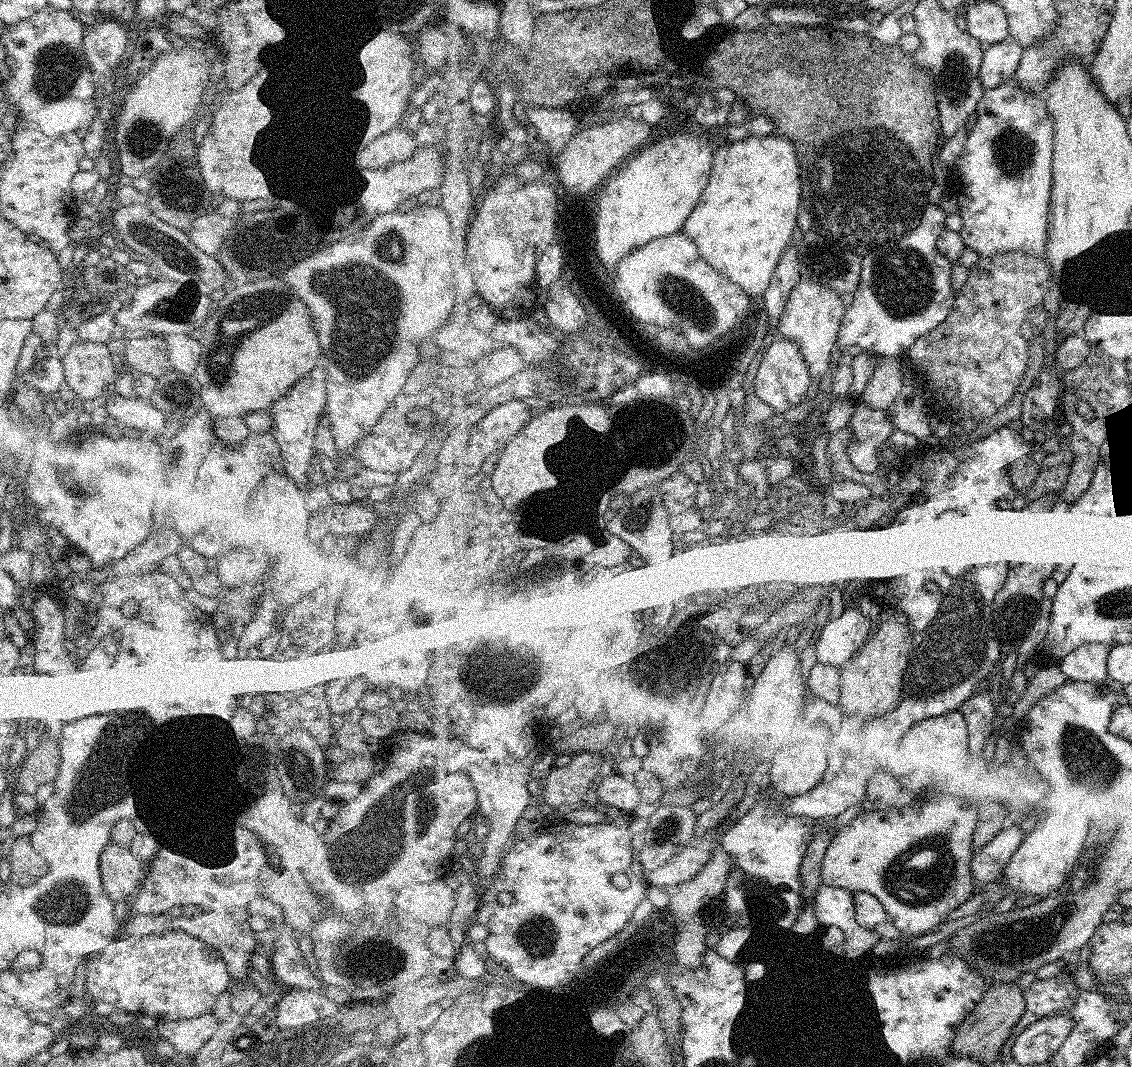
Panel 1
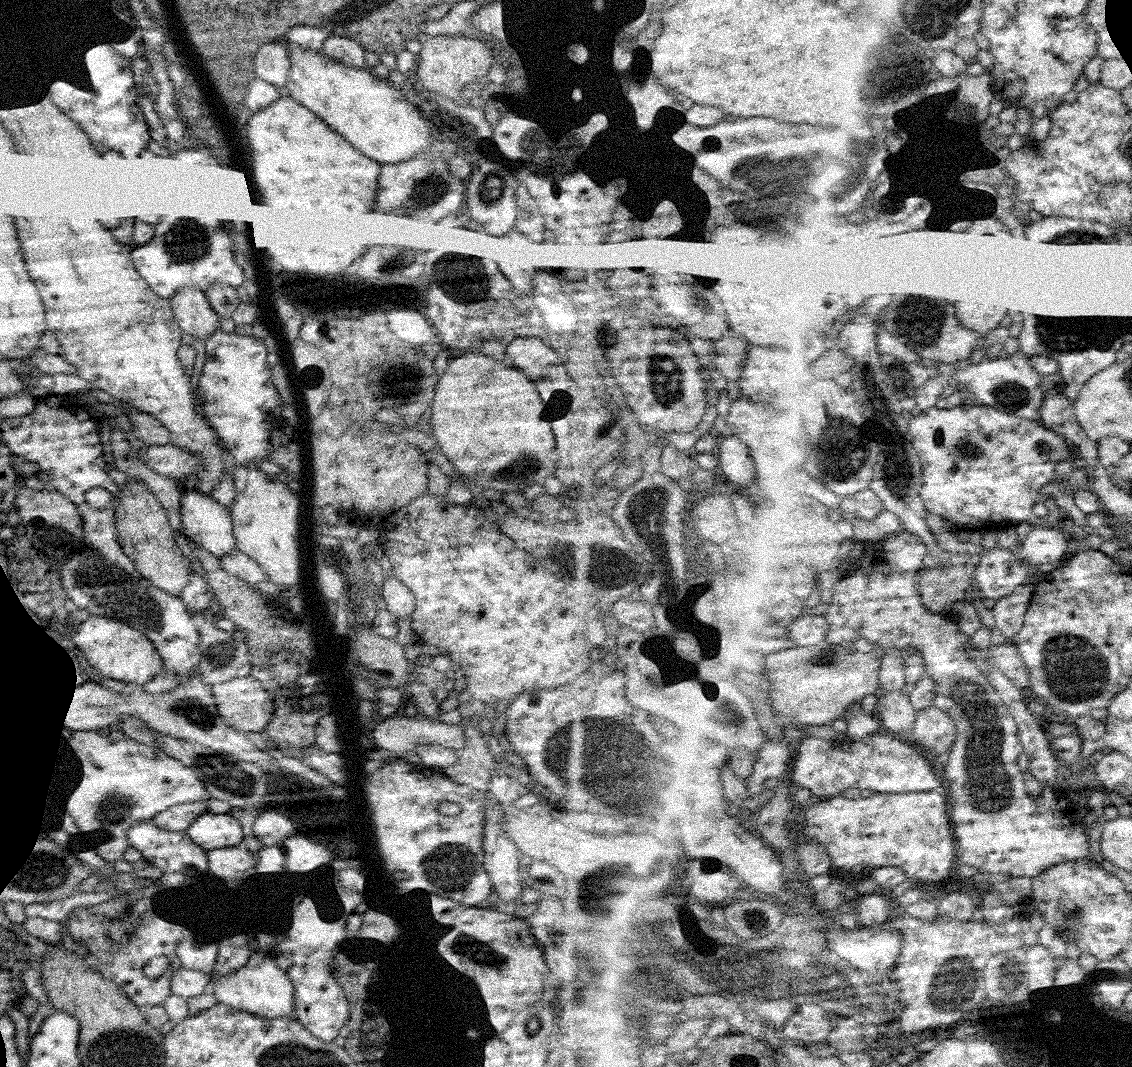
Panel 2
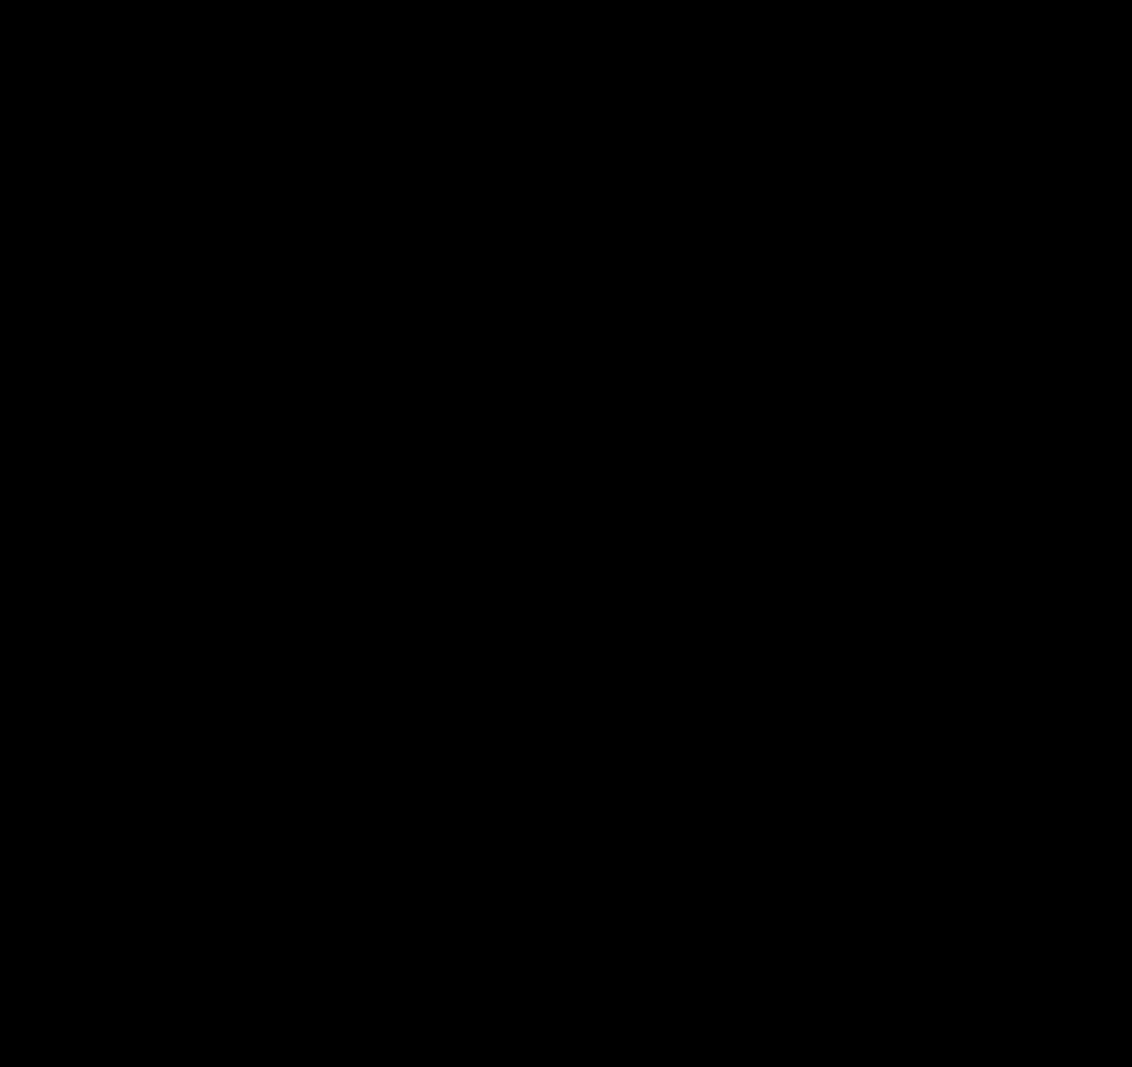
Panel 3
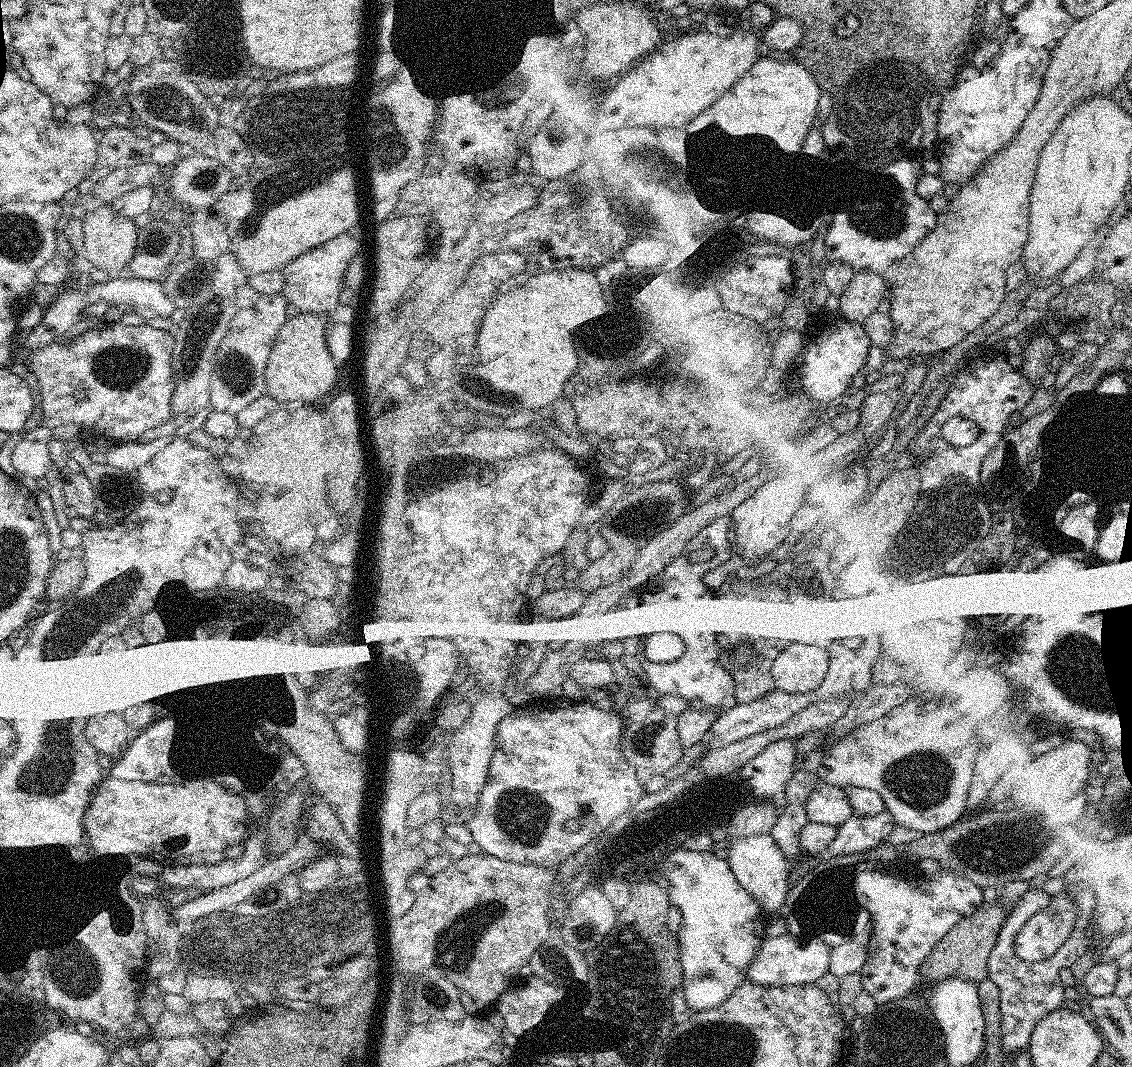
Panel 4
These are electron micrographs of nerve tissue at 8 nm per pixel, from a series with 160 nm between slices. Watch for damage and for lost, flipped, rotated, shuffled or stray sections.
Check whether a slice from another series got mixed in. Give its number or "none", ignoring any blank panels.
none

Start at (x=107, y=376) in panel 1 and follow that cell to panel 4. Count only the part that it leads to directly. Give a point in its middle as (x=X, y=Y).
(x=108, y=241)

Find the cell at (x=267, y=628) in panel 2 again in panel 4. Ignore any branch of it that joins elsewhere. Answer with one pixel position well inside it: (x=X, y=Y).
(x=749, y=644)

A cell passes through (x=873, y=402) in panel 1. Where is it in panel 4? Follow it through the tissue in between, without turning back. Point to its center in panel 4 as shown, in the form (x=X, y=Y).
(x=859, y=302)

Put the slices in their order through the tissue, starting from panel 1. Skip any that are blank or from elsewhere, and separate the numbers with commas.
1, 4, 2

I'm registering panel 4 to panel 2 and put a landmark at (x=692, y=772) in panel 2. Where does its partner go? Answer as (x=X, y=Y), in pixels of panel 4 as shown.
(x=348, y=739)

